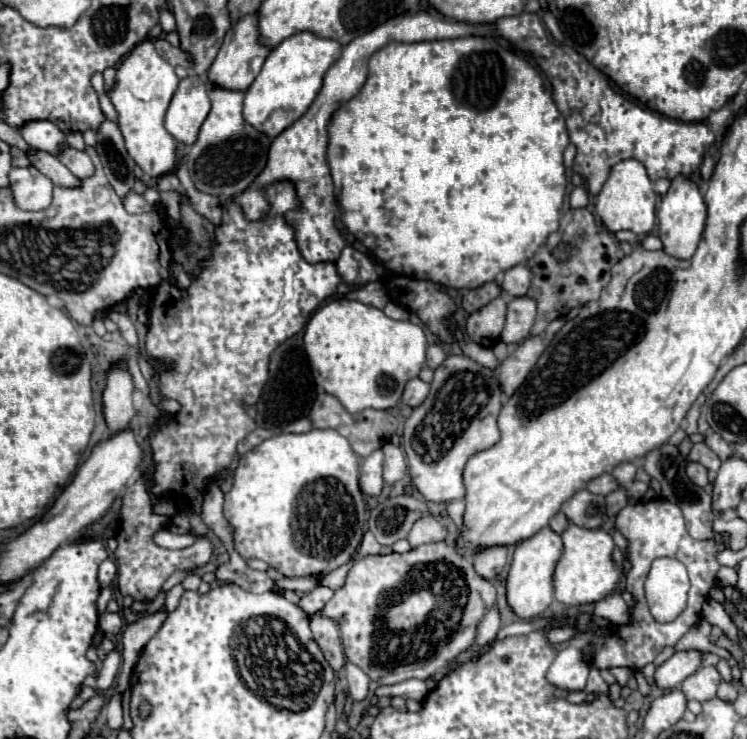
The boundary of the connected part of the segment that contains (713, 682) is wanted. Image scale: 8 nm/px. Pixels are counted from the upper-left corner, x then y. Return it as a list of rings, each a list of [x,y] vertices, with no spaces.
[[[706,666],[706,668],[700,668],[698,672],[694,672],[694,676],[688,676],[680,684],[680,690],[688,696],[688,700],[706,702],[716,696],[720,682],[722,682],[722,676],[718,674],[716,666]]]

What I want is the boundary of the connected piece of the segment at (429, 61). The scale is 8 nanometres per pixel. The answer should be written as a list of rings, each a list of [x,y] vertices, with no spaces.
[[[466,36],[440,42],[414,42],[400,44],[390,42],[370,58],[370,74],[362,90],[346,104],[342,104],[328,126],[328,162],[336,186],[336,200],[340,208],[340,220],[374,256],[392,272],[432,280],[446,288],[480,288],[486,282],[498,278],[498,274],[524,264],[546,242],[550,232],[558,230],[560,208],[564,202],[566,172],[562,154],[570,144],[566,122],[558,112],[552,96],[546,92],[542,76],[524,58],[504,50],[498,42]]]

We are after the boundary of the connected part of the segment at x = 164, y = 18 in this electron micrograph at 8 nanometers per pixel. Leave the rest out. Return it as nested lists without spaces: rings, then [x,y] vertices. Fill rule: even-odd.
[[[160,8],[160,26],[162,26],[164,32],[172,32],[176,28],[174,14],[168,8]]]

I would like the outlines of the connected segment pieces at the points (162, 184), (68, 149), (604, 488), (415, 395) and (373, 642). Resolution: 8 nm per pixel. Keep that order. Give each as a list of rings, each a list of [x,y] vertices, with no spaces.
[[[166,174],[166,176],[162,176],[162,178],[158,178],[158,186],[156,186],[156,190],[160,190],[160,192],[168,192],[168,190],[178,190],[178,184],[180,184],[180,180],[176,178],[176,174]]]
[[[66,144],[66,146],[60,150],[58,158],[60,158],[60,162],[62,162],[74,176],[78,176],[78,178],[88,178],[88,176],[94,174],[94,164],[92,164],[92,160],[88,158],[88,154],[82,152],[82,150],[76,150],[76,148],[72,148],[72,146]]]
[[[602,474],[602,476],[598,476],[598,478],[594,478],[594,480],[588,482],[588,490],[594,492],[594,494],[602,494],[602,496],[610,494],[610,492],[616,490],[618,486],[620,486],[620,484],[618,484],[610,474]]]
[[[412,378],[412,380],[406,384],[406,388],[404,388],[402,402],[408,404],[408,406],[412,406],[412,408],[416,408],[416,406],[420,406],[420,404],[426,400],[428,390],[430,390],[430,384],[428,384],[428,382],[424,382],[424,380],[420,380],[420,378]]]
[[[436,542],[436,544],[422,544],[406,554],[384,554],[384,556],[364,556],[364,558],[356,558],[352,562],[352,568],[346,576],[346,582],[340,590],[334,592],[334,598],[322,608],[322,616],[328,616],[332,620],[338,622],[340,626],[340,632],[342,632],[342,642],[344,642],[344,652],[346,652],[346,658],[348,662],[360,666],[364,672],[382,672],[384,676],[378,678],[378,684],[380,686],[392,686],[392,684],[400,684],[400,682],[406,682],[406,680],[426,680],[428,676],[436,674],[438,670],[442,670],[444,666],[448,666],[460,652],[464,652],[472,642],[474,642],[474,636],[476,636],[476,626],[480,622],[480,618],[486,614],[488,608],[492,608],[492,604],[496,602],[496,590],[494,586],[484,580],[482,576],[478,576],[478,572],[474,572],[474,566],[472,566],[472,560],[468,556],[464,556],[460,550],[456,550],[454,546],[450,546],[448,542]]]

